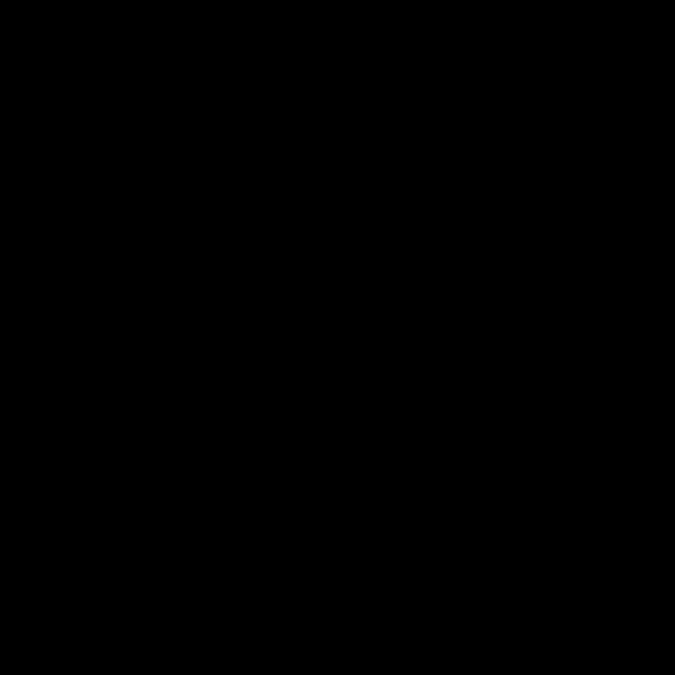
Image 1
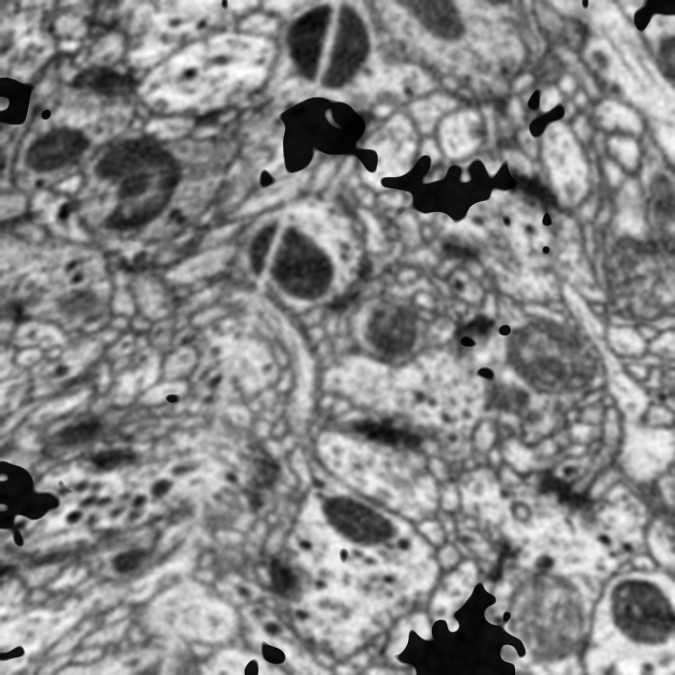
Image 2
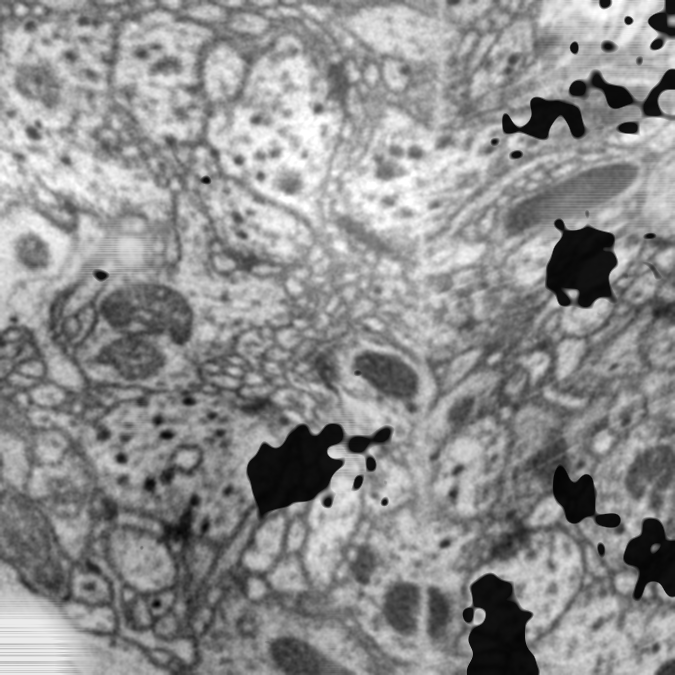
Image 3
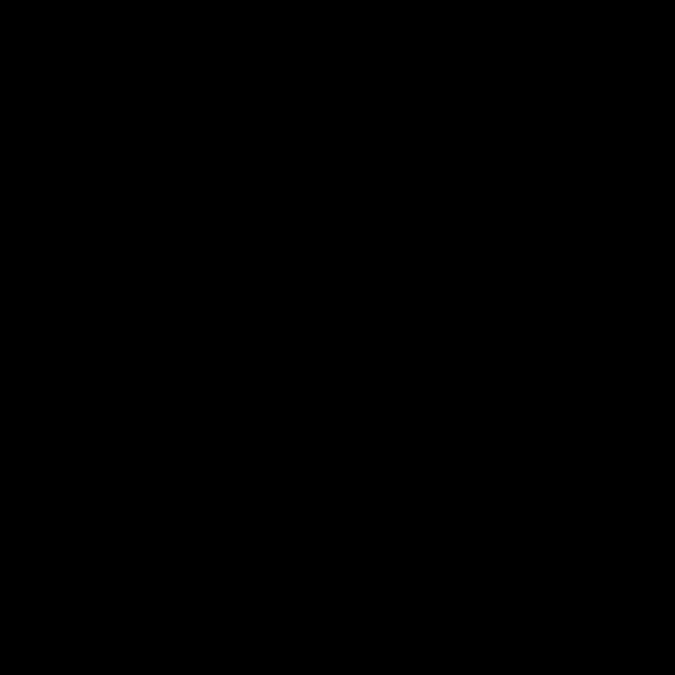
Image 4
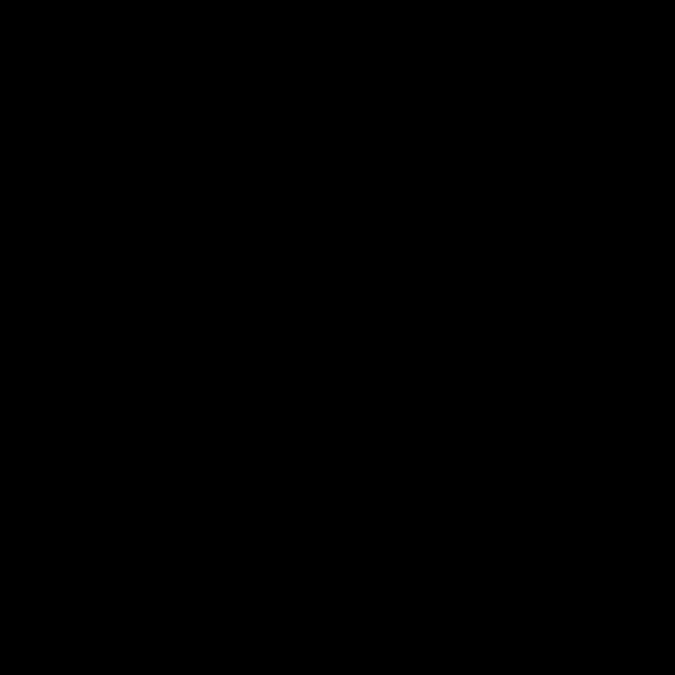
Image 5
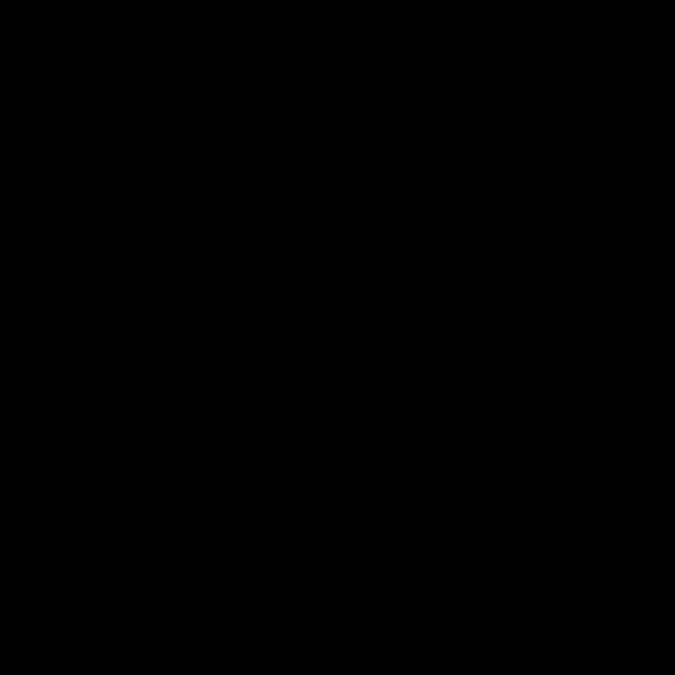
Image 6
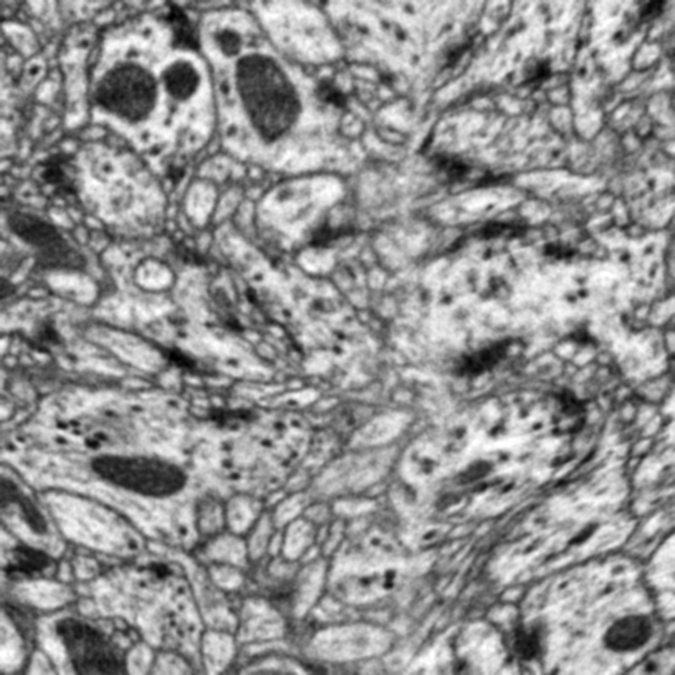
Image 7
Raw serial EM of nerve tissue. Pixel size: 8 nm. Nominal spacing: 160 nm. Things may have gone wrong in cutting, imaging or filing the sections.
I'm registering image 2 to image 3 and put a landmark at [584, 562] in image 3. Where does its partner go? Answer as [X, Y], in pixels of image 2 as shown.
[141, 86]

